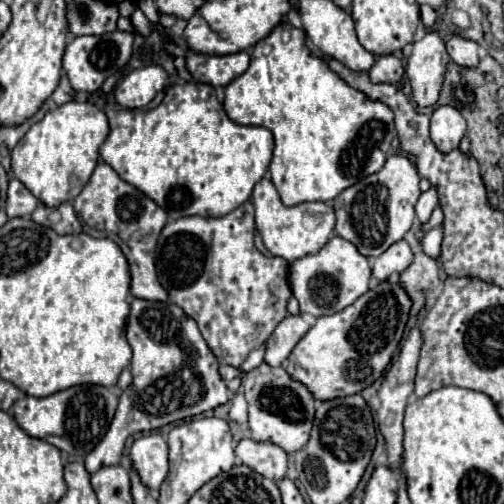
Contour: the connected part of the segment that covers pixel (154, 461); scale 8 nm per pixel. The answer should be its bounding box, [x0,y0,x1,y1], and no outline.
[129,434,167,490]

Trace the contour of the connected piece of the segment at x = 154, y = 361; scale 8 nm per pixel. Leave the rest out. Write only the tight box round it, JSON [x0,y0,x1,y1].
[85,298,229,474]

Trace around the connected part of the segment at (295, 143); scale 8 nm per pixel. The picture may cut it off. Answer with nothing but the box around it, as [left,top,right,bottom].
[223,16,397,206]

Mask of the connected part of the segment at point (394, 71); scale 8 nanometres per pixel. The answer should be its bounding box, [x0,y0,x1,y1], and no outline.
[369,54,403,82]

